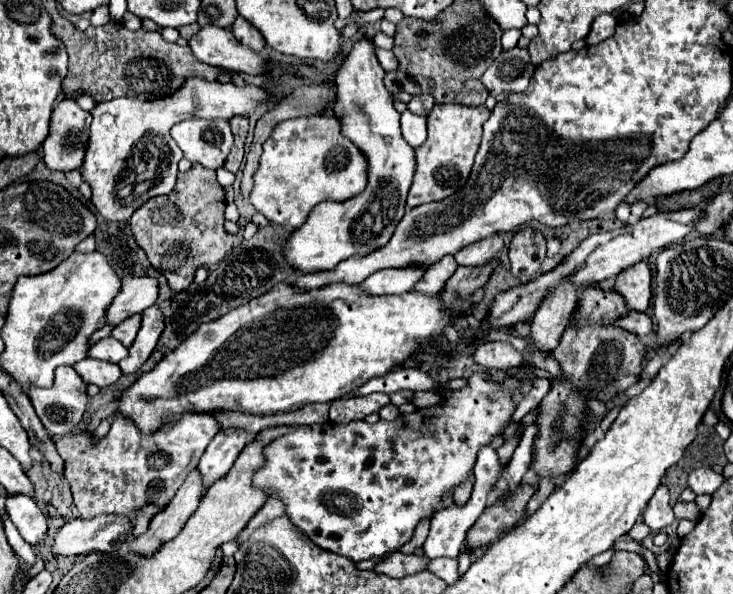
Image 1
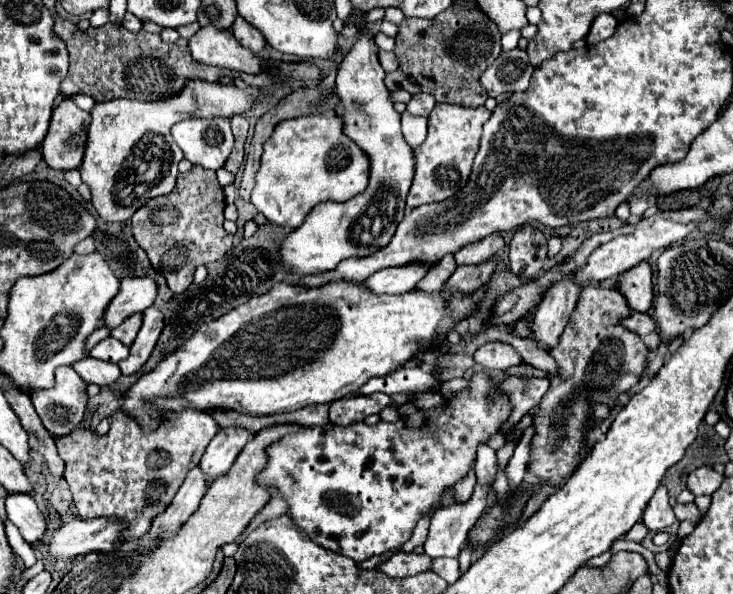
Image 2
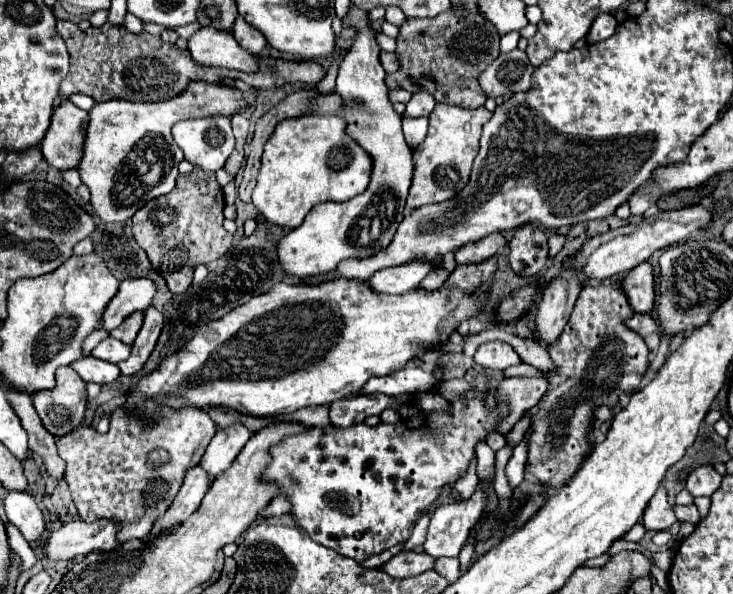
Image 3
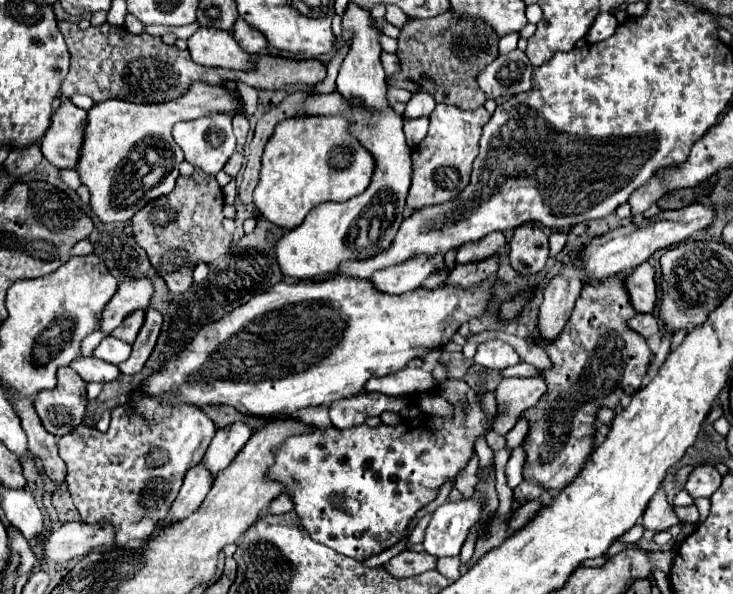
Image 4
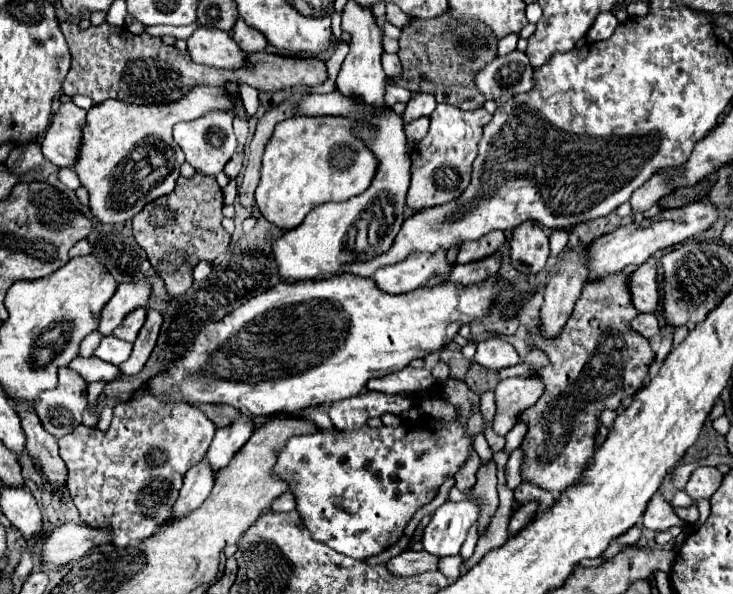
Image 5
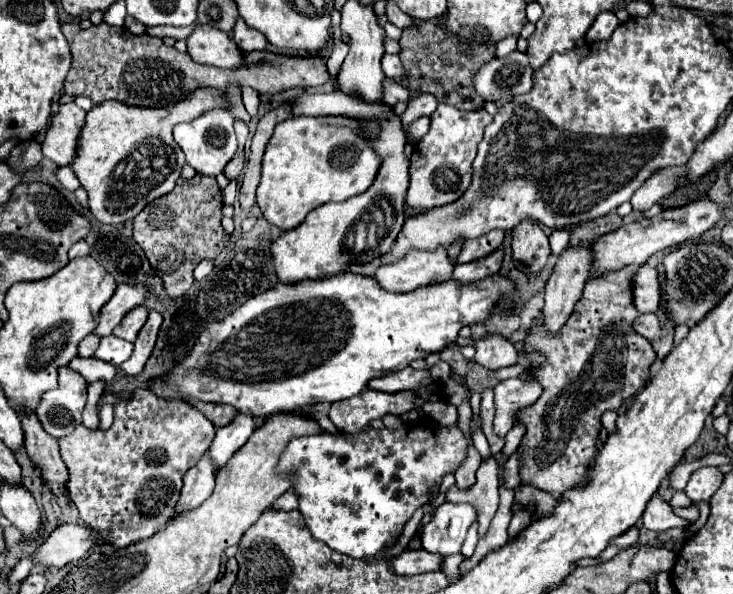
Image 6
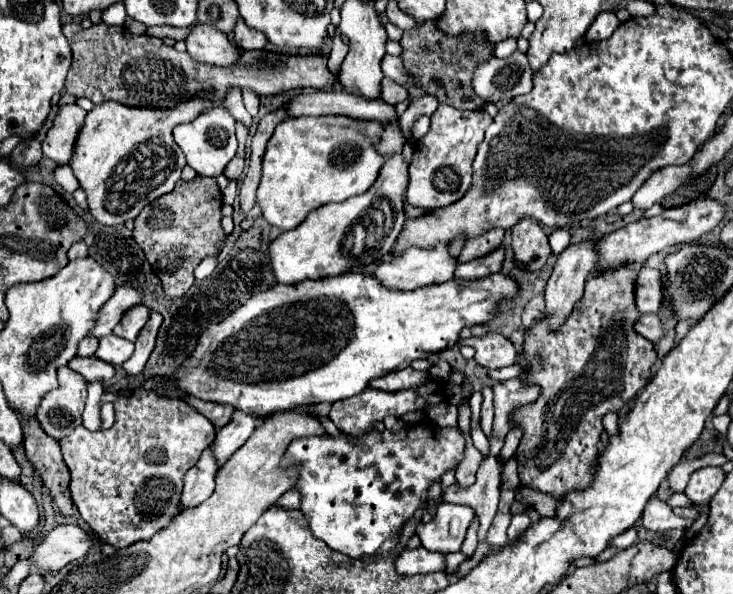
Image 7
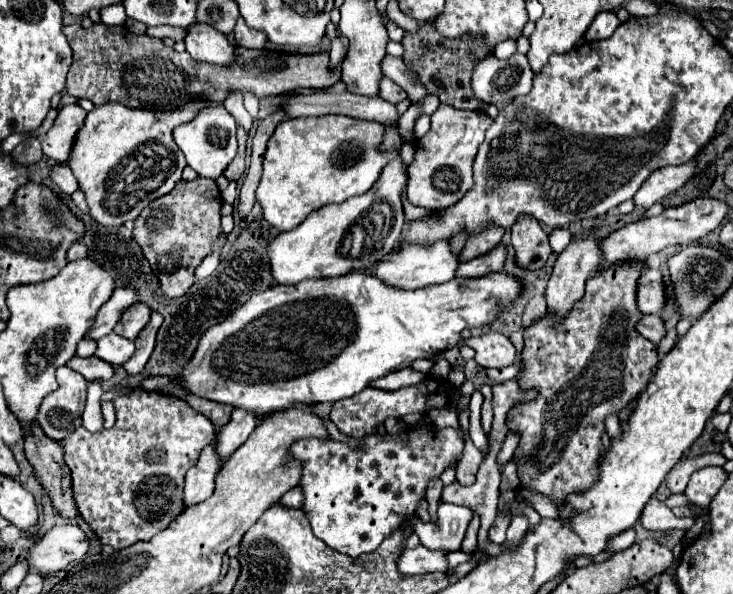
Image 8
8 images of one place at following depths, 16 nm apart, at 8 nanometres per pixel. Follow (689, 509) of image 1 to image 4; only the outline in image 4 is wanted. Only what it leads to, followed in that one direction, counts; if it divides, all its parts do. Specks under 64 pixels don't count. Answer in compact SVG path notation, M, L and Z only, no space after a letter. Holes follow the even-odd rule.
M692 504L692 506L686 506L686 508L674 508L674 512L678 514L678 518L682 522L690 522L690 524L696 524L698 522L698 508Z

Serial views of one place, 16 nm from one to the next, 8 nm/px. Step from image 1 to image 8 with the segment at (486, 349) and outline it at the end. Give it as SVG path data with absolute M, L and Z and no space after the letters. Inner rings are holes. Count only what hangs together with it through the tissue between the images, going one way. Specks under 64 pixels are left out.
M486 332L482 336L472 336L466 340L474 348L474 360L484 368L504 368L516 362L516 348L508 336L500 332Z

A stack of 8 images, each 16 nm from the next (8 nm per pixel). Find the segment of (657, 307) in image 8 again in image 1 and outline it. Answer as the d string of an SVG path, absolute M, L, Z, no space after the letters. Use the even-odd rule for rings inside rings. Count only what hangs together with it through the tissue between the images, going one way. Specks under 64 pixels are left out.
M646 262L634 264L612 280L612 288L620 292L630 310L646 312L652 304L652 270Z

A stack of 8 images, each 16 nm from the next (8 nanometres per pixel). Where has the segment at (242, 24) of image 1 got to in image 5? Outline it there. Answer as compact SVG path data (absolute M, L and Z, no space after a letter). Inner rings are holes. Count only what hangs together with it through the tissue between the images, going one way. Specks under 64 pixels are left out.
M238 18L238 22L234 24L234 40L240 48L244 48L244 52L258 52L258 50L264 50L266 48L266 36L250 26L244 24L242 18Z

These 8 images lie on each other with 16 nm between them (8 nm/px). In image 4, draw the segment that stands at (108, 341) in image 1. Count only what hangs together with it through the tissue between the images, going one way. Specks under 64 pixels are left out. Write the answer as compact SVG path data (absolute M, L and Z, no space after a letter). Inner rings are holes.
M106 336L94 350L94 356L100 360L106 360L110 364L120 364L120 362L128 360L130 352L132 352L130 344L124 344L124 340L116 340L114 336Z

